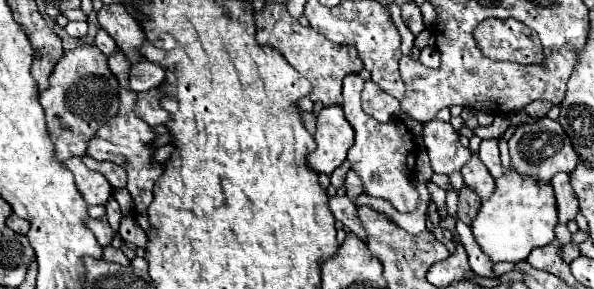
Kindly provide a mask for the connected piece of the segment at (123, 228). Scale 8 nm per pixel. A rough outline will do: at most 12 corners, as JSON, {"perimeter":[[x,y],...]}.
{"perimeter":[[134,219],[120,221],[120,235],[126,243],[146,247],[146,231]]}

